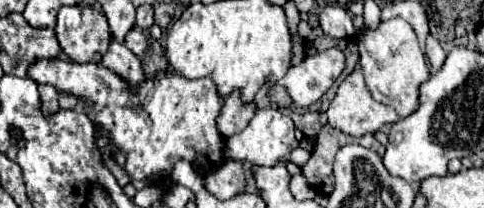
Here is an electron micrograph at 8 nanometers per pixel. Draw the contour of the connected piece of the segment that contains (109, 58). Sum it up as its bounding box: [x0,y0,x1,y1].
[101,42,145,90]

